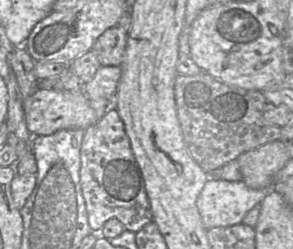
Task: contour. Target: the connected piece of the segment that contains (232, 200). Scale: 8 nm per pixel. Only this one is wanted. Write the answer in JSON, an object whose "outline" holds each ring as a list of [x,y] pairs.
{"outline":[[[209,178],[197,198],[196,205],[207,229],[228,227],[242,224],[247,212],[260,205],[272,192],[273,183],[265,188],[252,189],[242,180]]]}

